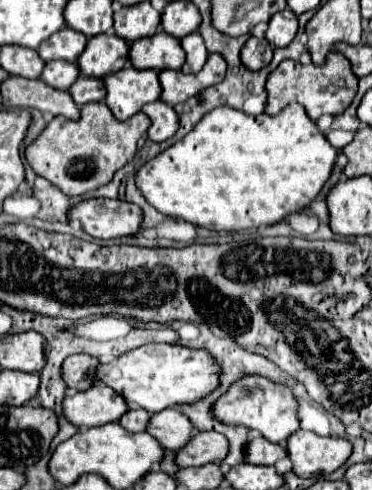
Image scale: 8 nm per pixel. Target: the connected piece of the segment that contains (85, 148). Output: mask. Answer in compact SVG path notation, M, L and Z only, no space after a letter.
M104 101L90 103L82 107L82 117L78 121L54 117L42 135L26 147L24 155L34 173L48 179L64 195L84 195L110 183L114 173L134 159L138 139L148 131L148 127L150 119L142 111L128 121L118 121Z

